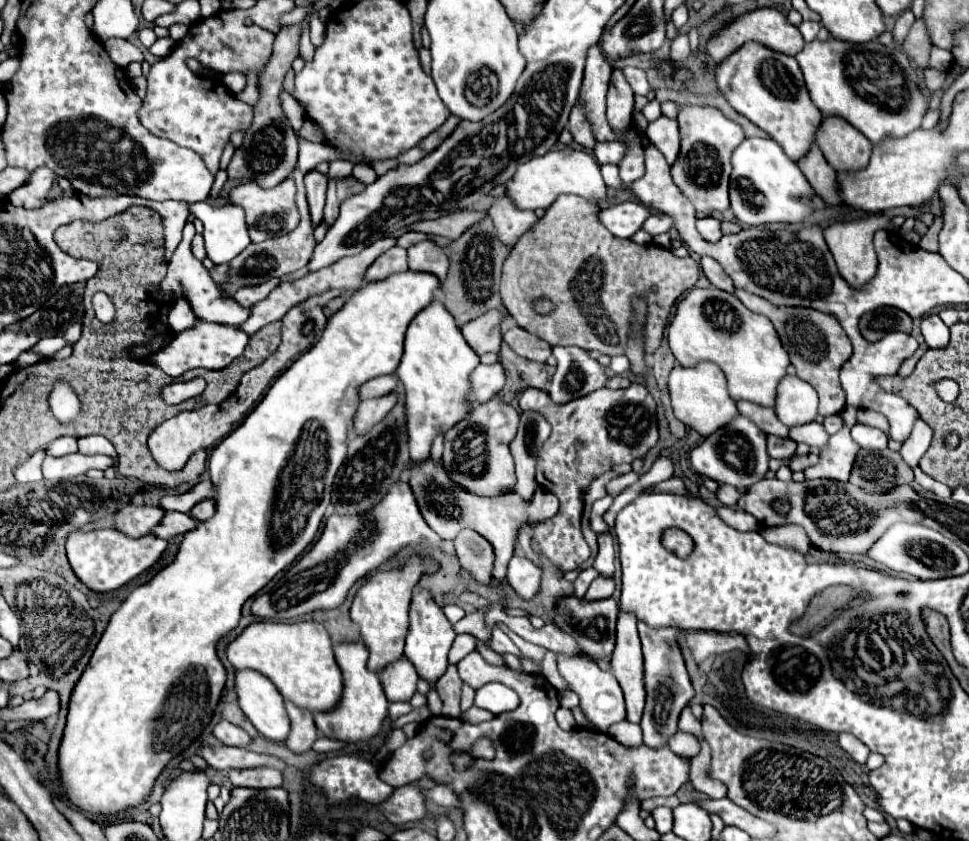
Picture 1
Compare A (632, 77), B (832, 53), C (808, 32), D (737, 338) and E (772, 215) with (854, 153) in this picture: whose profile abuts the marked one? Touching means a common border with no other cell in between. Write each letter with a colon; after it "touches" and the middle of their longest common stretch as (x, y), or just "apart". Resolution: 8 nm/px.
A: apart
B: touches (852, 125)
C: apart
D: apart
E: apart

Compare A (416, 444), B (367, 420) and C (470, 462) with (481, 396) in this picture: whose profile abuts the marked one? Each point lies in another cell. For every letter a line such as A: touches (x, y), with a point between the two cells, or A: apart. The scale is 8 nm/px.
A: touches (469, 385)
B: apart
C: touches (486, 400)

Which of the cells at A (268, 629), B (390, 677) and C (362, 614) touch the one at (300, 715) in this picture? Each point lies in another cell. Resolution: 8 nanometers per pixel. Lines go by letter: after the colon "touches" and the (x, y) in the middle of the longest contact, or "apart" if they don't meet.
A: touches (299, 706)
B: apart
C: apart

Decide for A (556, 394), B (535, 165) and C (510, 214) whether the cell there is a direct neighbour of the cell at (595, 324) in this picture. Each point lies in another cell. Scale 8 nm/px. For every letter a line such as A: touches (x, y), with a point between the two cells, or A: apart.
A: touches (574, 346)
B: touches (574, 194)
C: touches (524, 234)

